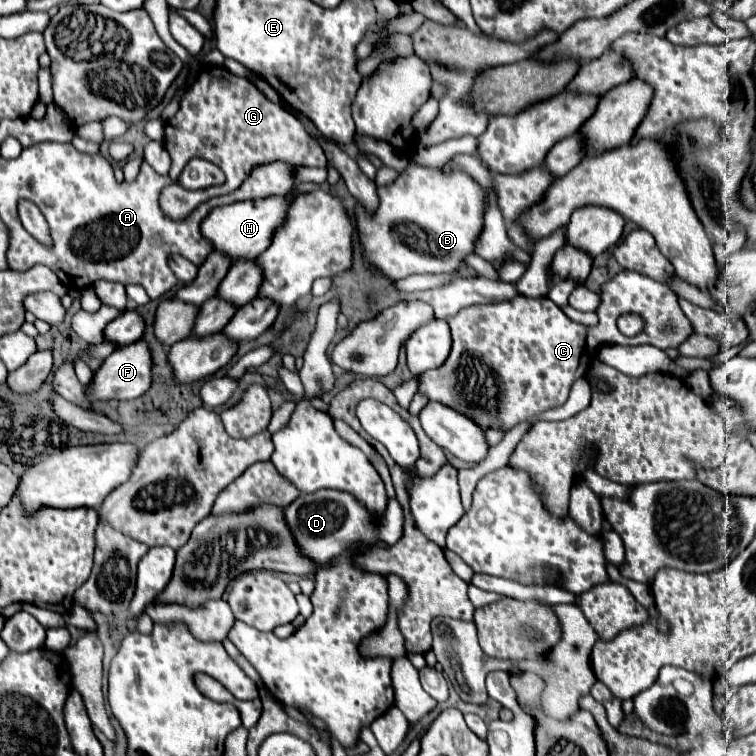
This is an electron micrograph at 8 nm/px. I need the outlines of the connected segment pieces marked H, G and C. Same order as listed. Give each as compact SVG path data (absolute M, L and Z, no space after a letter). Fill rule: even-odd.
M268 197L268 199L242 201L242 203L216 207L200 223L200 235L212 243L214 251L220 251L222 255L230 257L232 263L238 259L254 259L270 245L270 237L280 225L280 221L284 221L284 213L288 205L290 199L286 197Z
M208 65L200 71L198 79L184 95L178 113L166 121L164 133L164 147L172 159L168 173L172 185L162 191L160 205L168 217L186 217L192 213L192 207L196 209L200 203L212 197L232 193L232 189L236 189L244 177L248 177L250 169L260 163L288 161L304 167L326 167L324 151L306 133L304 125L294 117L294 113L278 103L272 103L254 83L232 75L224 65ZM194 157L218 165L224 171L226 181L222 185L198 191L184 189L178 183L178 177L186 163Z
M620 271L616 277L606 281L600 287L600 297L601 303L596 311L599 317L596 329L584 329L584 325L576 325L574 321L564 317L564 311L548 297L532 299L518 295L514 297L514 301L486 305L478 303L460 309L454 317L448 319L454 341L452 351L440 367L424 371L418 377L418 393L428 401L438 401L442 405L448 405L450 409L456 409L484 431L490 427L510 431L518 423L532 421L534 417L538 417L538 413L564 405L570 385L588 373L588 365L592 365L602 345L654 345L658 349L668 349L678 347L692 333L692 325L684 317L676 293L668 285L652 281L650 277L644 277L636 271ZM630 311L640 313L646 323L644 331L636 337L626 337L616 327L618 315Z

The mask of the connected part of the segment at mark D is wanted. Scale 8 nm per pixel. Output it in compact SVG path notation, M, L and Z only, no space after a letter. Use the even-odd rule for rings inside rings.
M322 489L310 495L300 495L284 509L284 519L290 533L296 539L298 551L312 563L326 563L328 559L340 555L346 549L358 547L362 543L382 539L394 545L404 531L404 511L396 499L388 501L388 509L380 521L374 523L370 513L348 493Z

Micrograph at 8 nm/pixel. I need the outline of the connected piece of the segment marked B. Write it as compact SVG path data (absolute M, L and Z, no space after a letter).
M410 163L410 167L392 185L378 187L378 197L380 205L374 213L368 213L360 203L356 203L354 209L362 259L374 271L388 279L404 279L414 273L450 273L464 265L462 257L472 253L472 243L482 231L482 215L486 209L484 191L466 173L454 171L444 175L442 169L428 169Z

